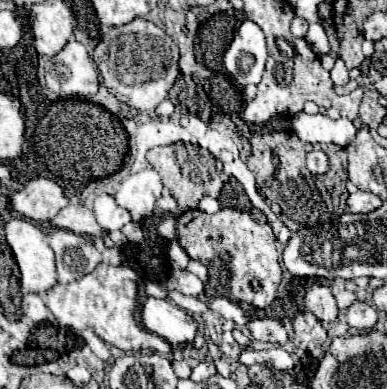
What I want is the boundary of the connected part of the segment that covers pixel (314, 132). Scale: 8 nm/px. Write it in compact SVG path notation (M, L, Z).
M304 111L296 113L292 117L292 131L306 141L306 143L334 143L340 147L346 147L356 139L358 129L350 119L336 119L332 121L328 115L308 115Z

